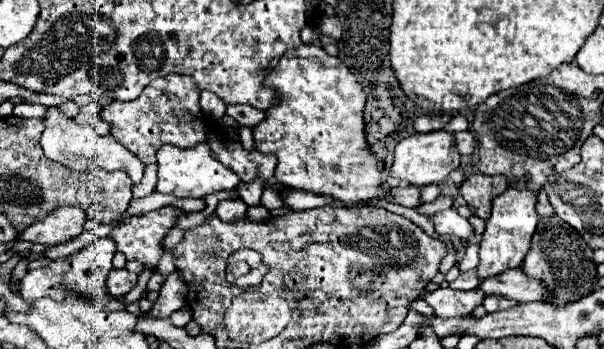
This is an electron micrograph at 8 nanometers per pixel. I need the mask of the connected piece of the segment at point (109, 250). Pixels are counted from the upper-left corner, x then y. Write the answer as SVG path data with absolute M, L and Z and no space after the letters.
M110 236L96 238L90 246L82 248L76 254L52 261L45 267L30 270L20 282L20 295L28 301L50 296L55 301L62 302L66 298L66 290L72 290L78 296L90 300L96 308L102 308L108 312L124 310L126 306L122 302L114 300L106 288L106 278L108 278L108 272L112 270L114 254L116 254L116 242Z

